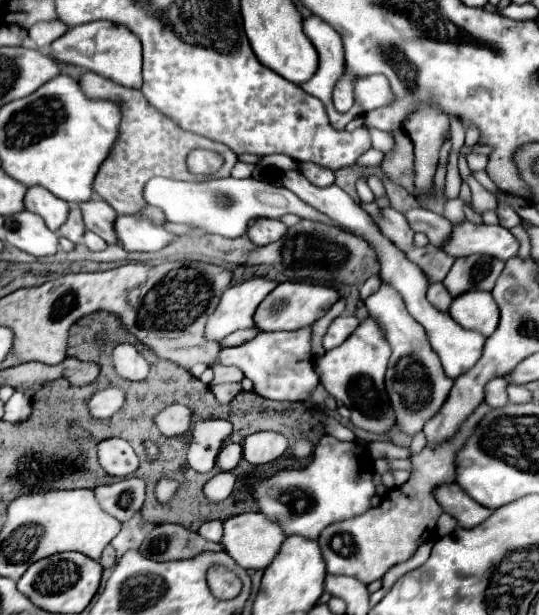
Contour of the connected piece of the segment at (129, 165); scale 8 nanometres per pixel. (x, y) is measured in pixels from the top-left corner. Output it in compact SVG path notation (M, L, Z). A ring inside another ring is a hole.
M93 72L83 74L79 78L79 82L81 82L81 88L87 96L113 100L123 110L119 140L115 142L115 148L111 150L111 156L107 156L107 160L103 162L103 168L99 168L99 176L95 178L95 192L107 204L111 204L111 208L117 214L137 214L147 206L147 202L143 198L143 186L153 176L165 176L165 178L173 178L173 180L195 180L195 176L189 174L187 166L185 166L185 158L193 148L207 148L207 150L223 154L225 164L217 172L217 178L229 176L231 168L235 166L237 154L231 152L231 148L225 148L219 142L207 140L199 134L193 134L193 132L187 132L187 130L179 128L169 116L165 116L163 112L153 108L145 100L141 90L119 86L119 84L107 80L99 74L93 74Z

